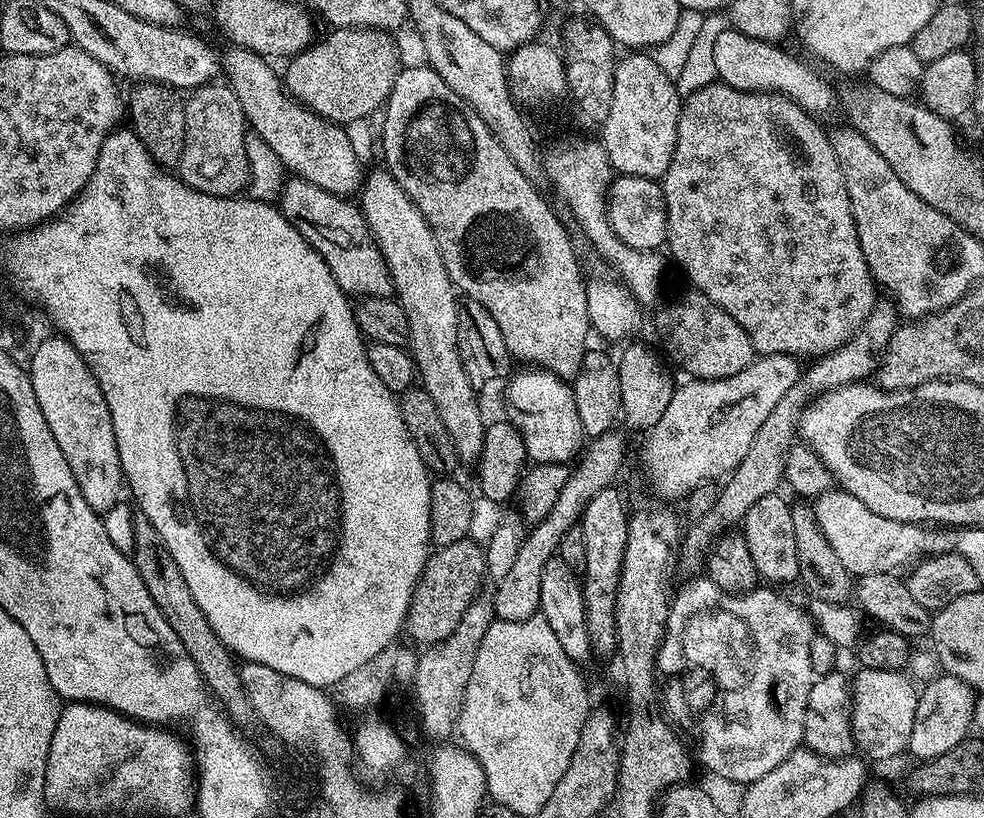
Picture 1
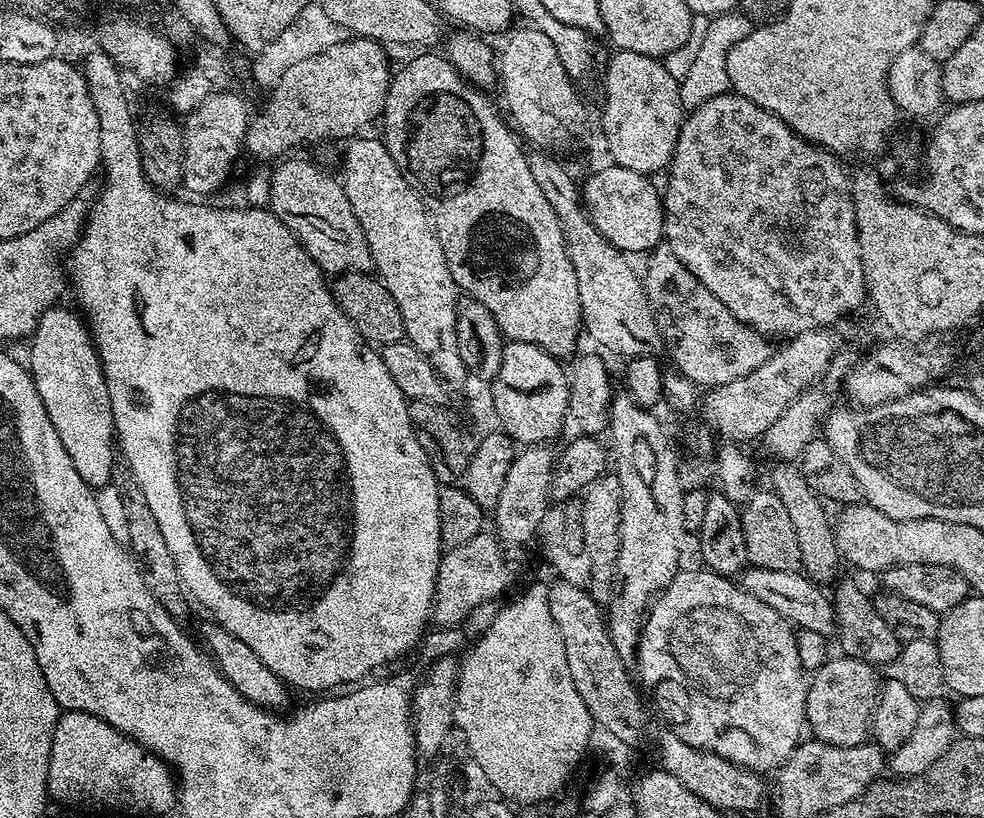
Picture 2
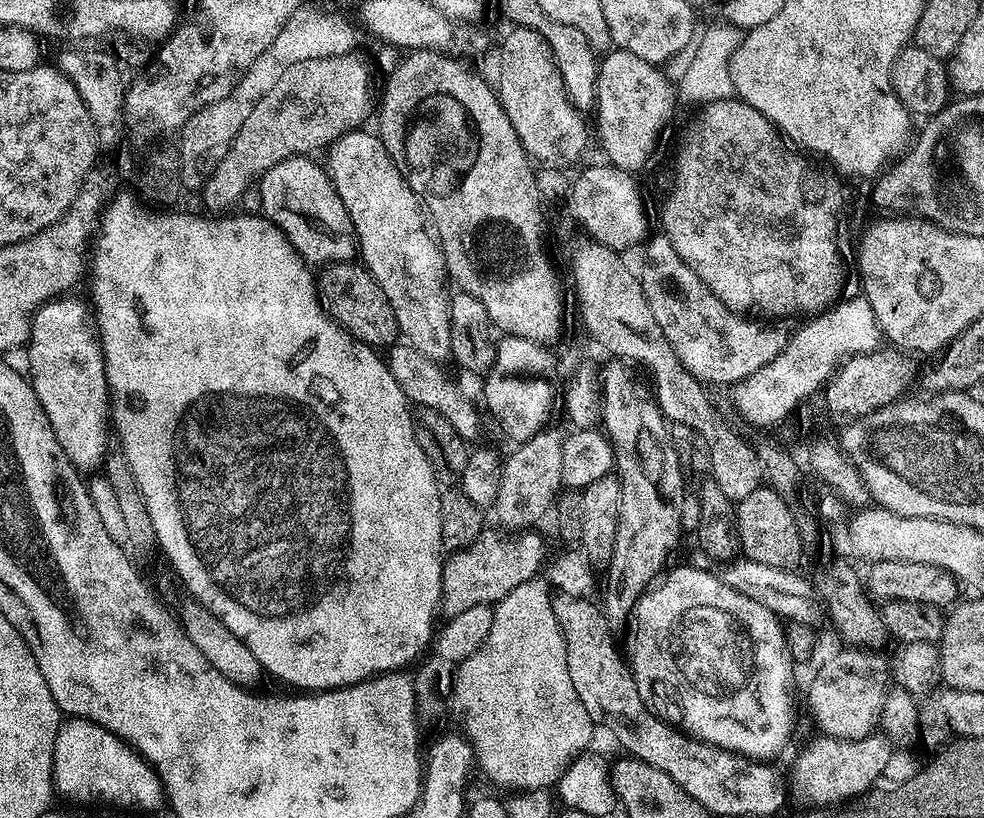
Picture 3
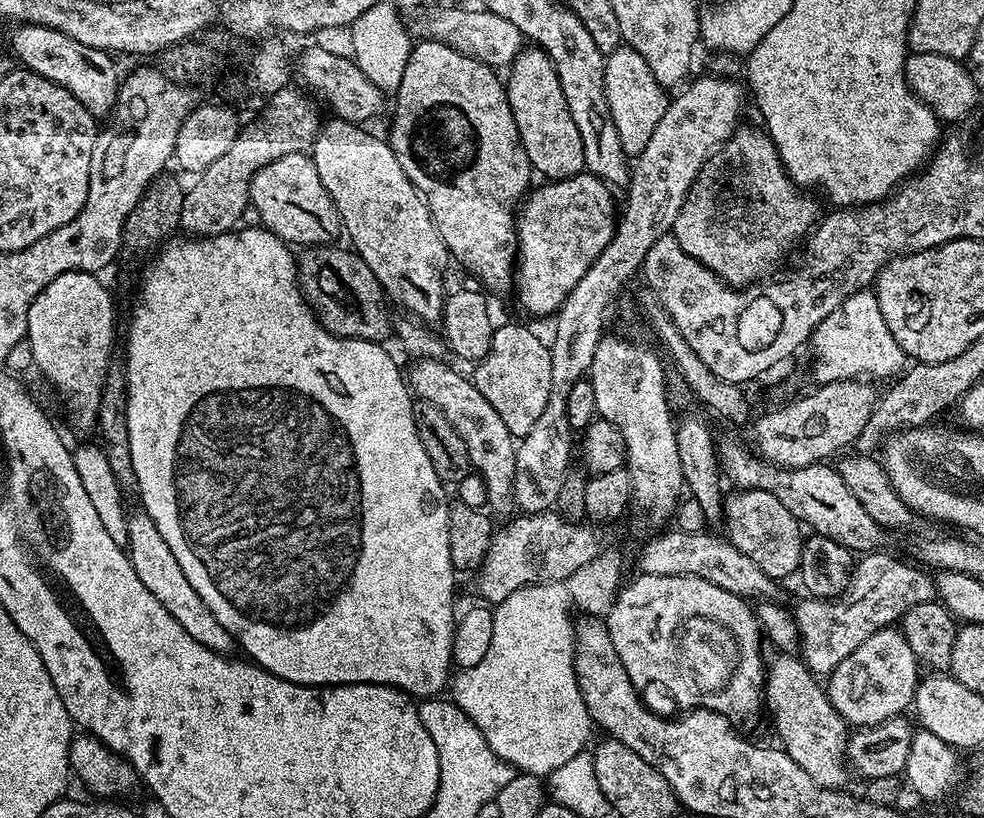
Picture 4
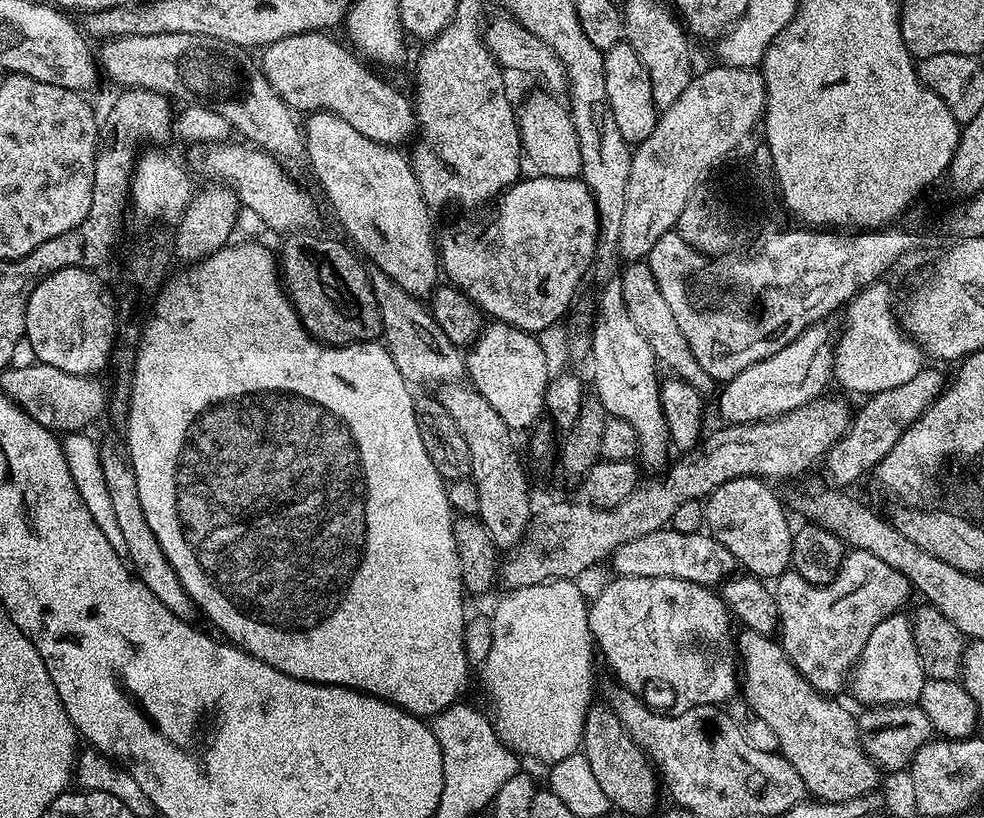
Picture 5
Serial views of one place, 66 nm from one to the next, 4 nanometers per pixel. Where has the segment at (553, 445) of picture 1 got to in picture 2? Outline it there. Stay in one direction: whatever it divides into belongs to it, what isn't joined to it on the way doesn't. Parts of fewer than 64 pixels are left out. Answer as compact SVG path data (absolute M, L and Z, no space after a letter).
M513 340L505 343L502 366L491 380L491 411L496 412L499 427L520 446L540 446L552 442L564 428L568 415L568 378L557 357L533 344Z

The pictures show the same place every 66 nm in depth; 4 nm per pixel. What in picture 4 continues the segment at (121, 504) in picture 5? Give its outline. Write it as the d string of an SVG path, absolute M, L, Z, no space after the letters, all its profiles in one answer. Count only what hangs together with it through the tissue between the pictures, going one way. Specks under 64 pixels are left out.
M136 506L133 511L131 509L127 515L126 551L134 566L134 574L138 574L142 586L146 586L146 590L150 590L150 594L154 594L158 602L162 602L163 608L178 621L178 626L182 626L182 630L186 630L186 634L190 634L190 638L194 638L194 642L202 642L206 650L214 650L221 654L231 653L231 648L237 647L236 639L230 634L230 630L226 630L226 626L222 626L222 622L218 622L218 618L214 618L210 606L206 606L206 602L198 598L198 590L190 586L186 574L182 574L182 566L178 566L178 558L174 558L170 546L166 546L166 538L158 534L154 518L150 518L150 514L140 506Z

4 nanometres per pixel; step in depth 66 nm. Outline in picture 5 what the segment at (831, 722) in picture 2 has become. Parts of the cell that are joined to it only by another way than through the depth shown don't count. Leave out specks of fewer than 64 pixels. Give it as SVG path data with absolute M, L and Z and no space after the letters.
M903 611L874 626L874 634L866 642L860 660L850 676L850 689L864 704L875 706L915 705L926 681L924 667L918 658L911 619Z

